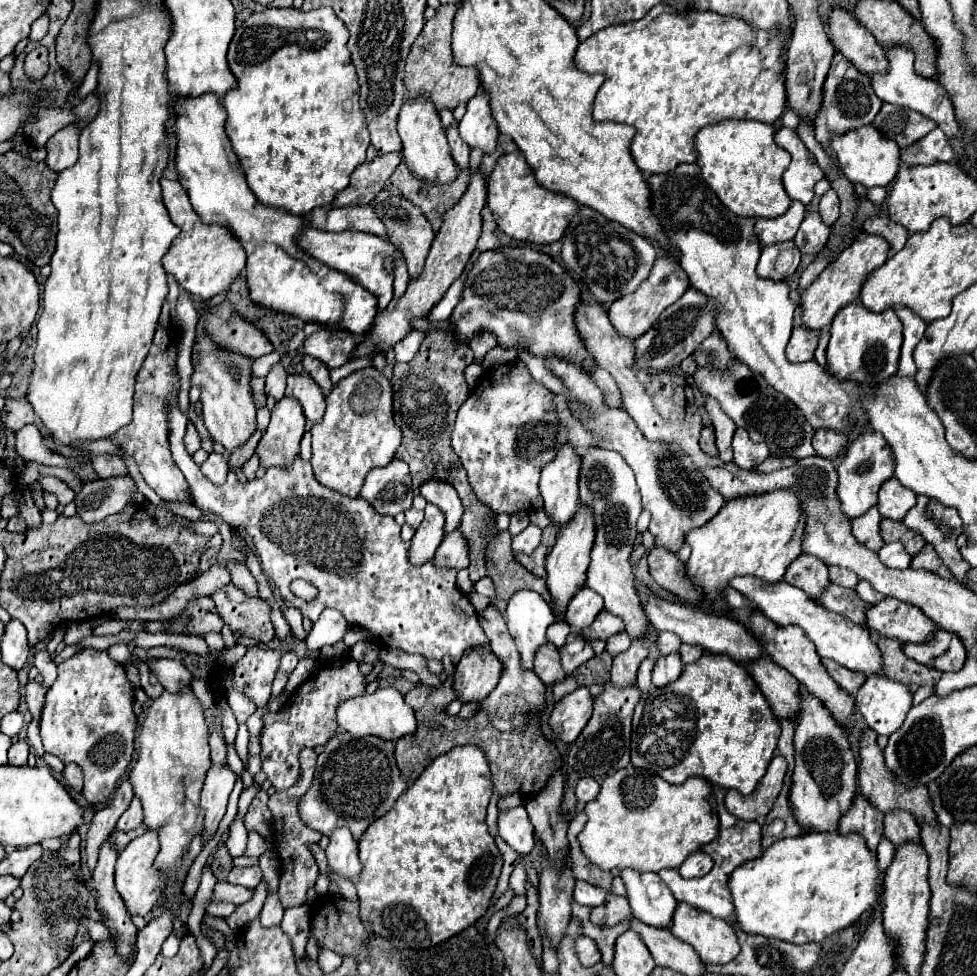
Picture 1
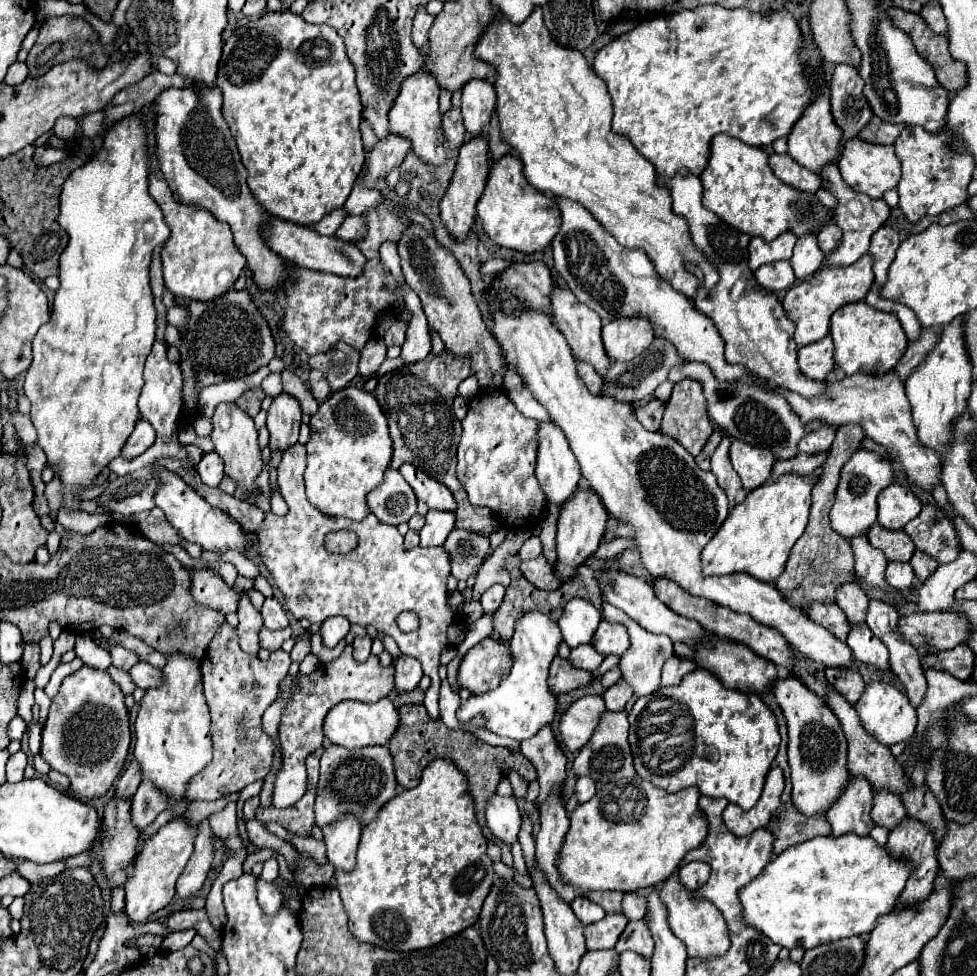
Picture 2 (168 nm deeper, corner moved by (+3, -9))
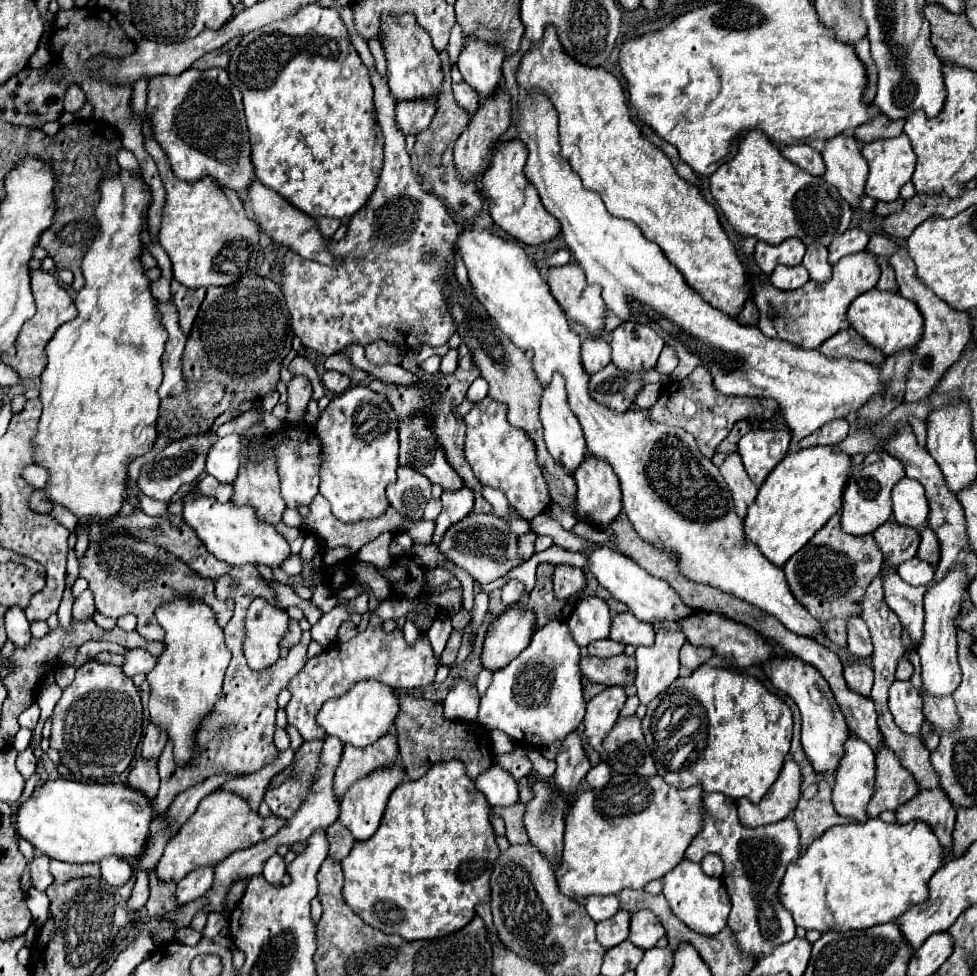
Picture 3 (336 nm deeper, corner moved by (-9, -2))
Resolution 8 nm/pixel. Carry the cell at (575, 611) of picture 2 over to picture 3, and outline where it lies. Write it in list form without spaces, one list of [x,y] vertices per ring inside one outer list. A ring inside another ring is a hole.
[[[582,598],[568,620],[568,628],[578,646],[588,646],[590,642],[608,638],[610,622],[612,618],[606,602],[600,598]]]

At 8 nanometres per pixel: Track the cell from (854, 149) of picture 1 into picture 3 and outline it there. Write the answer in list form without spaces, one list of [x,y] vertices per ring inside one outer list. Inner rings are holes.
[[[900,134],[898,138],[890,138],[886,142],[870,142],[862,146],[862,156],[868,162],[868,182],[866,182],[866,196],[882,202],[894,202],[900,196],[900,188],[912,178],[916,156],[910,146],[910,138]]]

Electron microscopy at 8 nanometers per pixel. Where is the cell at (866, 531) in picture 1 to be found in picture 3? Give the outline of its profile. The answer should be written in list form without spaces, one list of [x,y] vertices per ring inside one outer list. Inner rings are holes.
[[[884,566],[884,594],[888,606],[900,618],[900,624],[908,632],[908,638],[914,646],[920,644],[924,634],[924,594],[928,586],[910,586],[898,578],[896,570]]]

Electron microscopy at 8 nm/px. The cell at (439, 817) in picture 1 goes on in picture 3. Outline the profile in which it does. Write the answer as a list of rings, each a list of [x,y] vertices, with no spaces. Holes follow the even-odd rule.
[[[450,760],[450,762],[438,762],[434,764],[422,778],[418,780],[408,780],[396,786],[396,790],[390,794],[390,800],[386,804],[386,812],[384,818],[380,822],[380,828],[376,830],[376,834],[368,840],[360,840],[354,842],[350,854],[342,860],[342,870],[344,870],[344,900],[346,904],[372,928],[382,930],[384,934],[400,934],[406,940],[432,940],[432,938],[442,938],[446,934],[452,934],[456,930],[460,930],[462,926],[466,926],[474,916],[476,916],[476,904],[488,902],[490,900],[490,874],[494,868],[494,862],[500,854],[500,848],[496,844],[496,836],[492,830],[492,824],[488,820],[488,812],[490,812],[490,804],[486,802],[486,798],[476,790],[474,780],[468,778],[466,768],[462,762],[458,760]]]

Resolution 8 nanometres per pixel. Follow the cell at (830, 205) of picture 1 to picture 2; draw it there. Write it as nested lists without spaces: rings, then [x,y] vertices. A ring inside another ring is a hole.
[[[828,221],[828,223],[824,223],[824,227],[822,227],[820,233],[818,233],[818,243],[820,243],[822,251],[828,253],[830,249],[836,247],[836,243],[840,241],[840,237],[842,237],[842,233],[840,233],[838,225],[832,223],[832,221]]]

